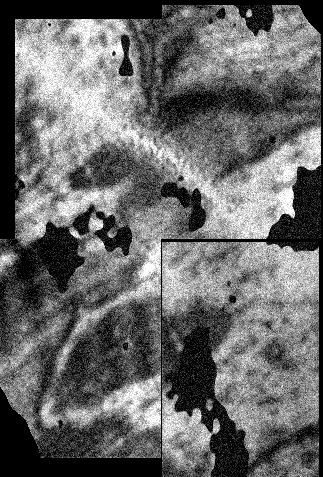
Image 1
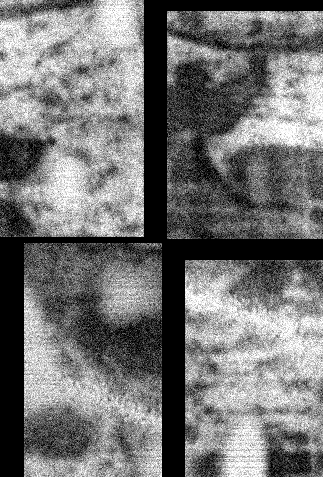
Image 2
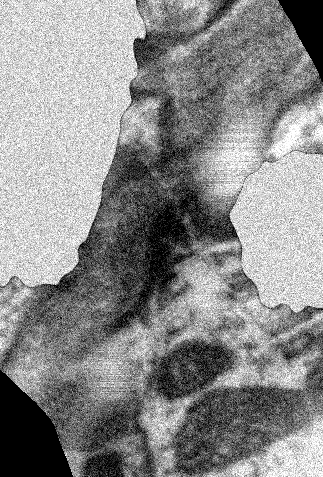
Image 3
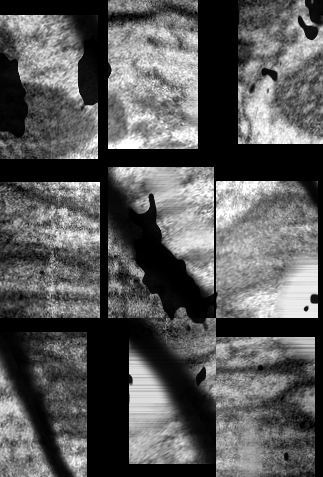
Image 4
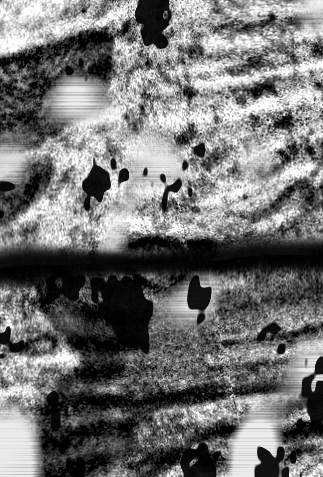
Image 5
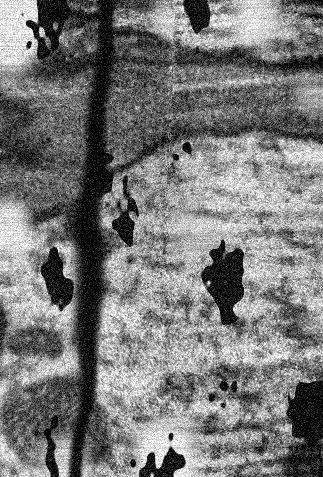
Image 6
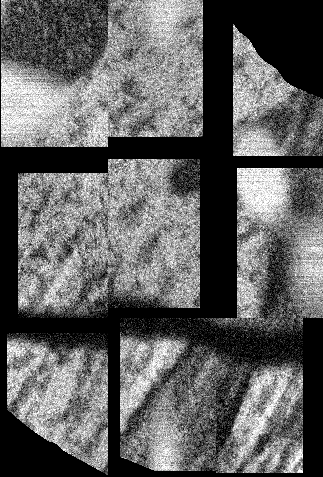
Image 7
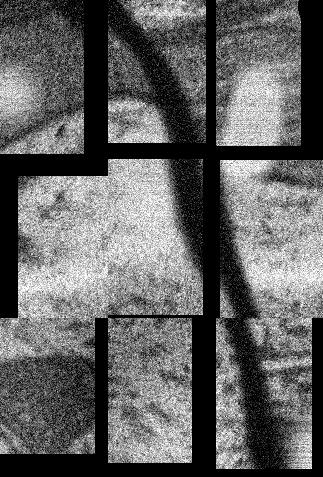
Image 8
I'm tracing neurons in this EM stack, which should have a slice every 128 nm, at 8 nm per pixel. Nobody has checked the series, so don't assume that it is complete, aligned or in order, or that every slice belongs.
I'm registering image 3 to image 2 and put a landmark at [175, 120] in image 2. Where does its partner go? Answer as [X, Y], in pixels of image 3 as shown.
[237, 34]

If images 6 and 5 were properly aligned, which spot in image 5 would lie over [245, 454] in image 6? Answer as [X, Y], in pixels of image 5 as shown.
[187, 26]

